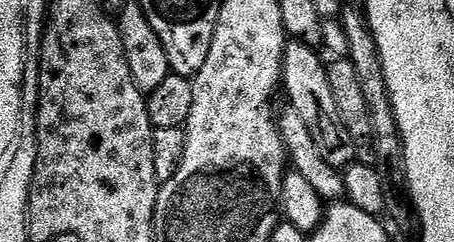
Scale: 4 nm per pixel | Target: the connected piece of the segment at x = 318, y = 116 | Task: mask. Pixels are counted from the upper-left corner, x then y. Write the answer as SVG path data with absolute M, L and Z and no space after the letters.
M291 40L283 55L283 92L288 95L289 106L296 110L302 118L308 132L328 165L337 170L343 170L353 164L354 139L344 126L344 122L337 111L334 93L330 90L327 64L320 57L319 52L303 42Z

